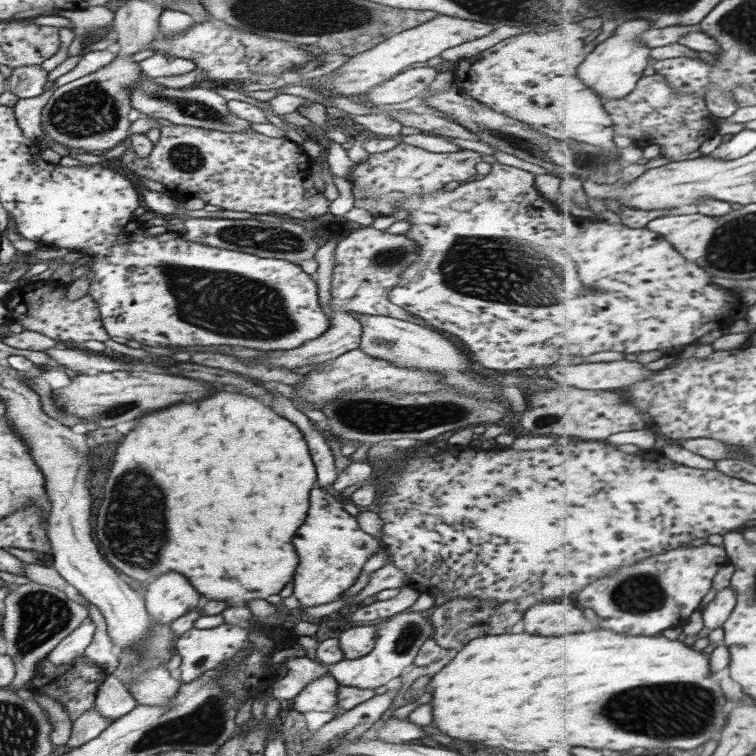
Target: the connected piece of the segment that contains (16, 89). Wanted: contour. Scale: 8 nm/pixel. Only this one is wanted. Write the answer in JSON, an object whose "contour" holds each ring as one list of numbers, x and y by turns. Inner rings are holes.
{"contour":[[39,64,11,68,11,76,6,79,5,90,17,98,33,98,43,94,47,72]]}

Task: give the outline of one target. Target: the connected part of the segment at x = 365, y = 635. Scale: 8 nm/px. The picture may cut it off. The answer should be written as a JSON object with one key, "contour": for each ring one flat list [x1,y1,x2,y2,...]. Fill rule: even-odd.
{"contour":[[366,623,361,626,350,627,339,633,338,647,347,660,365,656,374,645,374,625]]}

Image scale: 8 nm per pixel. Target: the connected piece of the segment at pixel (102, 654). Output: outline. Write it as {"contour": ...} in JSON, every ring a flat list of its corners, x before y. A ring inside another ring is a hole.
{"contour":[[88,603,88,617,95,627,91,642,82,652,82,658,89,659,96,667,102,670,104,676,113,674,118,665,118,657,114,650,114,644,107,632,107,625,99,609]]}

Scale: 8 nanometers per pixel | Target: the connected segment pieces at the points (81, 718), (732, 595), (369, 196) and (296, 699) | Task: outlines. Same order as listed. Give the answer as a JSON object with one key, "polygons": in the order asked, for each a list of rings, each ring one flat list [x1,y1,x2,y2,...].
{"polygons":[[[94,706,82,712,72,722,69,738,64,749,70,750,85,744,88,740,95,738,109,723,113,722,106,716,101,716]],[[730,585,715,593,714,598,701,610,703,626,707,628,707,634,711,630,723,628,734,611,737,602,737,595]],[[398,143,385,152,368,154,362,163,356,163,352,170,351,192,354,198,354,208,363,208,372,216,388,216,396,211,396,204,414,194,429,194,443,188,447,182,471,181,475,172,475,164,481,162,481,153,463,149,457,152,427,152,410,144]],[[331,675,311,679,286,703,286,707,297,712,330,712,337,716,343,712,336,706,336,680]]]}

